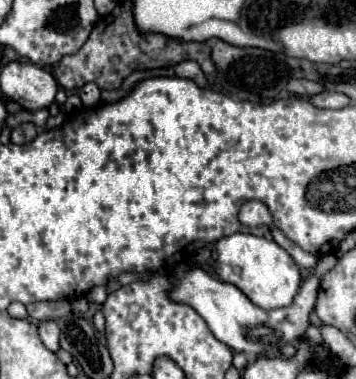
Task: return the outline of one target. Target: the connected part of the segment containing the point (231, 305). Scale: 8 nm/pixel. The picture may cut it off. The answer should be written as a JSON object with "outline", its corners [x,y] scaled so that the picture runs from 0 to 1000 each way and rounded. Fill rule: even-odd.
{"outline":[[[935,670],[902,675],[890,686],[879,723],[851,744],[851,760],[834,770],[823,802],[801,807],[801,813],[739,818],[739,813],[716,807],[666,755],[621,744],[615,734],[587,728],[565,707],[531,707],[531,702],[503,702],[492,712],[503,744],[480,765],[480,786],[492,797],[520,797],[520,802],[542,807],[581,850],[598,887],[610,897],[621,897],[626,908],[638,908],[649,923],[683,929],[683,934],[711,934],[711,939],[722,939],[722,934],[784,939],[784,923],[801,908],[829,902],[857,881],[857,871],[868,860],[868,828],[885,807],[902,728],[913,718],[924,718],[941,697],[947,697],[947,675],[935,675]]]}

